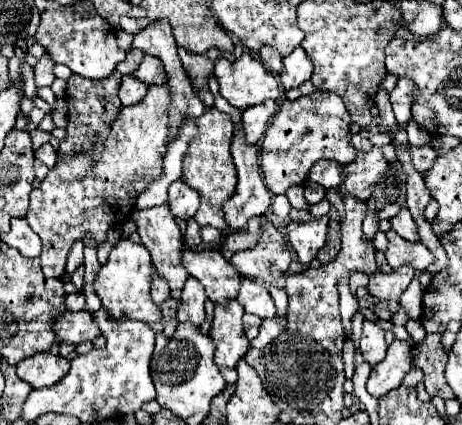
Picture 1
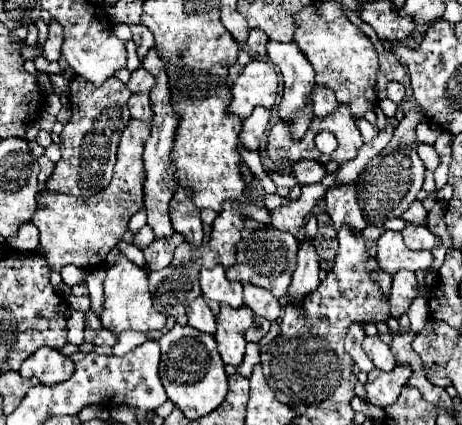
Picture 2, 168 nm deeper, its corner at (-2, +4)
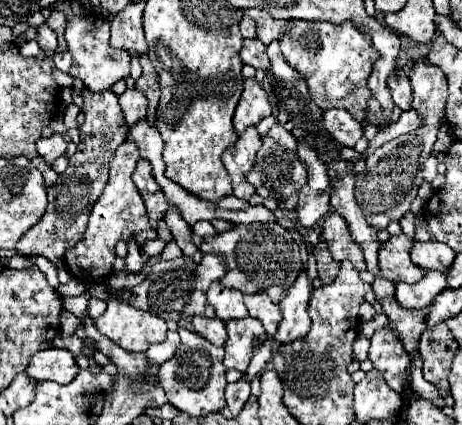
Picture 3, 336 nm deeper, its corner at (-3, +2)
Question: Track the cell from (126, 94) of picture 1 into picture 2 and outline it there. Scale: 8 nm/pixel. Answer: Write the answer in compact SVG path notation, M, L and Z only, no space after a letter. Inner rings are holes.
M133 94L129 98L129 112L131 112L131 118L151 120L153 112L149 106L149 94Z

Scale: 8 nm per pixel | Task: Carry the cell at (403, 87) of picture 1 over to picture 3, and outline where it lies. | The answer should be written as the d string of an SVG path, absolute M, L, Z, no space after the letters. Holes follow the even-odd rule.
M396 68L388 78L388 88L390 88L390 94L392 94L392 100L394 104L400 108L400 110L408 110L412 108L412 88L410 88L410 80L408 76L402 72L402 68Z

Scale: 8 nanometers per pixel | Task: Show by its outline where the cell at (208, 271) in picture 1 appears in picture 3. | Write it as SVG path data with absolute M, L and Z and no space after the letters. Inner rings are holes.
M212 282L212 286L208 288L208 302L214 306L216 318L222 322L248 316L242 292L226 288L220 282Z

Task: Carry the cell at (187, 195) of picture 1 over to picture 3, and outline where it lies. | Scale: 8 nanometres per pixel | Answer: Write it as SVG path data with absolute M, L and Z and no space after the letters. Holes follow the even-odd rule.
M170 208L170 210L166 212L164 220L168 222L170 232L172 232L176 244L180 246L180 250L184 252L184 256L196 258L196 256L198 256L198 248L196 248L196 244L192 242L192 230L190 230L190 226L182 220L180 212L178 212L176 208Z

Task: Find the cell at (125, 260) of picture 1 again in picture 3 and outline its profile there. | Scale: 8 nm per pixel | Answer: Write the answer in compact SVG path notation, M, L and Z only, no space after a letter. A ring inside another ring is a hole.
M120 294L120 300L108 300L106 312L94 322L96 328L114 344L128 352L146 352L150 344L164 342L166 322L150 312L142 312L126 304L130 294Z

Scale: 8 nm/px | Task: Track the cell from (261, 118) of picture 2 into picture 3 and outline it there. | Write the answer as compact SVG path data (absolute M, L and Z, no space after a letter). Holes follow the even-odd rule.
M252 126L244 134L238 136L238 142L234 146L230 146L222 154L222 162L224 162L224 168L228 170L228 174L232 178L232 190L234 190L234 196L236 198L248 200L256 192L244 180L244 176L246 176L246 172L252 170L258 148L260 148L260 136L258 136L256 128Z

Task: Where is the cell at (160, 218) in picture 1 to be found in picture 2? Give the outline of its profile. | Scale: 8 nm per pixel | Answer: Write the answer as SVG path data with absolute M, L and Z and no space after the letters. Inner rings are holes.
M151 48L143 58L143 68L147 68L155 76L155 86L151 90L151 110L153 110L153 132L145 144L143 160L145 160L145 210L147 210L147 226L155 232L157 238L169 238L175 234L169 220L169 202L173 194L179 190L179 184L171 176L171 144L175 144L175 128L179 128L179 114L171 108L171 86L169 76L163 72L165 64L159 60L159 52Z

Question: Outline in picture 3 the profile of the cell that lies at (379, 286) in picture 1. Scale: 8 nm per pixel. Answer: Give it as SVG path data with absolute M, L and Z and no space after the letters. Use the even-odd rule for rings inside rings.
M428 272L416 284L396 284L396 300L406 310L422 310L432 304L434 296L438 296L446 288L446 276L442 272Z

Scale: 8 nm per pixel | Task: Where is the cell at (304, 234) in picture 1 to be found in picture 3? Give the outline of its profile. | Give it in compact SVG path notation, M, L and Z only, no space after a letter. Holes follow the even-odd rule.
M302 270L294 286L288 290L284 300L280 302L282 322L278 332L274 334L274 342L288 344L294 340L306 338L310 330L310 316L308 316L308 300L312 294L312 286L308 282L308 274Z

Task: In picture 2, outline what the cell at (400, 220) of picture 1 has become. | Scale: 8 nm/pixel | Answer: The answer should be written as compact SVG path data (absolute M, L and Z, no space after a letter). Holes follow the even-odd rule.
M405 222L405 228L401 230L401 234L407 248L411 250L433 250L435 246L441 244L441 240L433 232L429 232L427 226L421 226L415 222Z

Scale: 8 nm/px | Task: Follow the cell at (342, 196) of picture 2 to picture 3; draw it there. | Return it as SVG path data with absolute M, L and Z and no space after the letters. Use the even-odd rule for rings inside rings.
M332 212L324 220L322 238L328 244L328 250L330 250L330 254L332 254L332 258L336 262L350 260L352 262L352 268L356 268L358 272L366 270L364 256L360 254L360 246L356 242L352 242L350 232L348 232L348 226L346 226L346 220L340 214Z

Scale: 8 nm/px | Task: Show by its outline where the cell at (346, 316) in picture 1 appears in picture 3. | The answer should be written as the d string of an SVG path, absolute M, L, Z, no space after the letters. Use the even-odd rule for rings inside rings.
M358 336L354 342L354 358L360 362L368 358L368 340L364 336Z

